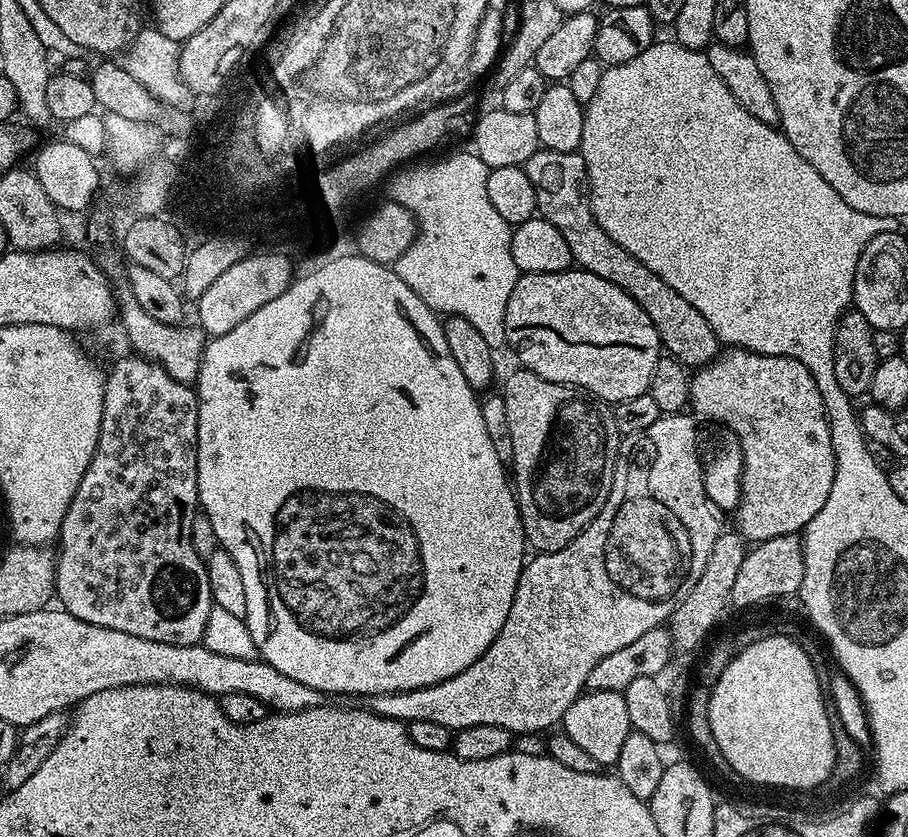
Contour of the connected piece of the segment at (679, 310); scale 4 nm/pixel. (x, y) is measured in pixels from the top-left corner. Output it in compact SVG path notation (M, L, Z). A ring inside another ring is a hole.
M541 148L522 167L530 182L534 182L537 213L550 222L550 226L558 226L562 238L566 238L566 246L570 246L573 265L590 274L598 274L598 278L606 278L606 282L614 282L614 286L622 286L622 290L626 290L626 294L646 310L650 322L654 322L654 330L658 330L667 355L673 356L689 370L703 368L720 355L722 345L714 330L710 330L710 322L706 322L706 318L702 318L702 314L698 314L698 310L694 310L678 290L670 290L654 270L646 270L634 254L618 246L618 242L598 226L588 197L586 162L579 151L559 152Z

